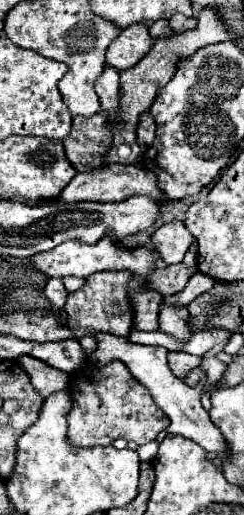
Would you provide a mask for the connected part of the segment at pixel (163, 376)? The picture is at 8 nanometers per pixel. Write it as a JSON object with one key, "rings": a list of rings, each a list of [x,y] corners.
{"rings":[[[95,333],[95,337],[99,339],[97,351],[91,355],[91,363],[95,367],[99,367],[99,365],[103,367],[103,365],[107,365],[113,359],[123,361],[129,367],[129,371],[139,379],[139,383],[143,383],[149,389],[149,393],[153,395],[155,403],[171,419],[171,425],[165,429],[167,435],[183,435],[187,439],[193,439],[205,451],[211,451],[219,459],[223,459],[223,453],[227,453],[227,443],[223,441],[223,435],[219,433],[219,429],[215,429],[215,425],[211,423],[209,413],[201,405],[201,387],[203,387],[203,381],[197,387],[189,387],[183,381],[179,381],[171,373],[171,369],[167,365],[167,349],[165,347],[133,345],[133,343],[125,341],[123,337],[115,337],[115,335],[109,335],[109,333]]]}

